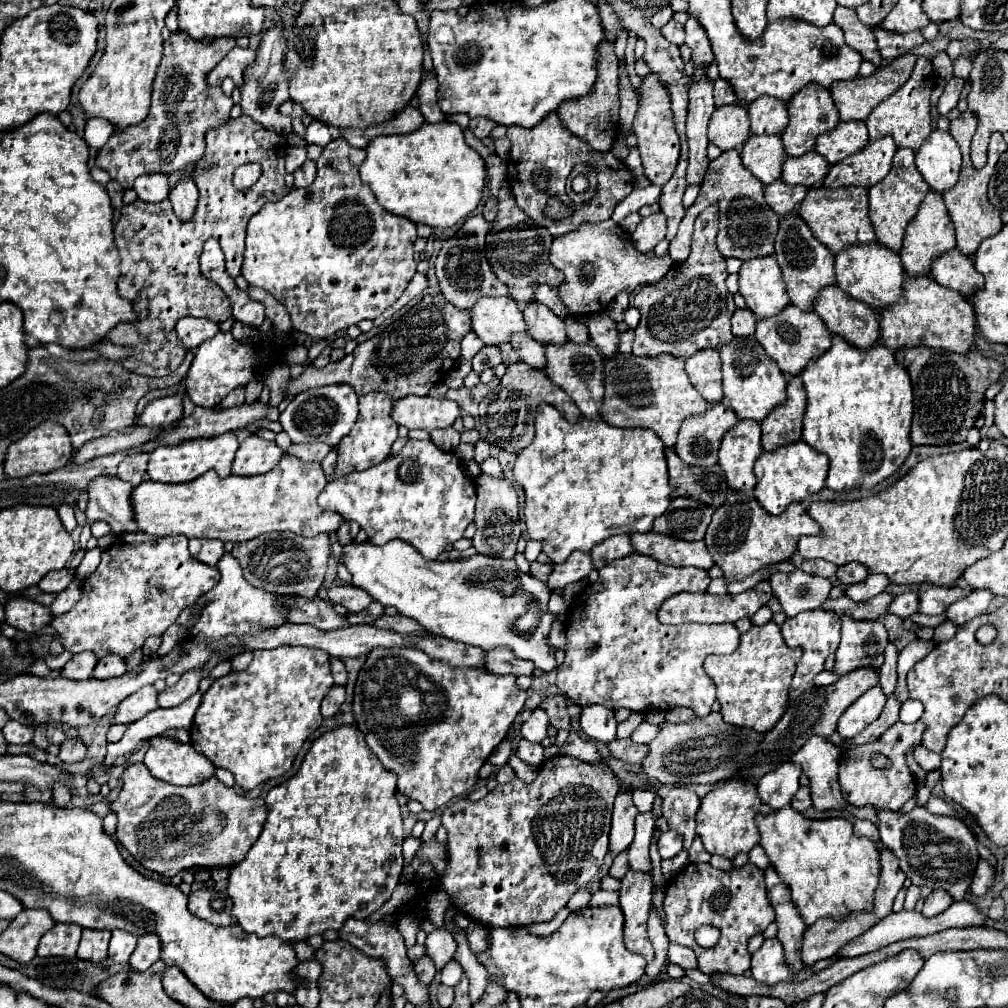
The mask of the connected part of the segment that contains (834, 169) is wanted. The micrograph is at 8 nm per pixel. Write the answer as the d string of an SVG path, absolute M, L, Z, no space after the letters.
M884 135L876 141L870 141L864 149L850 155L842 163L830 167L824 185L844 187L844 185L862 185L870 187L888 175L896 143L892 135Z

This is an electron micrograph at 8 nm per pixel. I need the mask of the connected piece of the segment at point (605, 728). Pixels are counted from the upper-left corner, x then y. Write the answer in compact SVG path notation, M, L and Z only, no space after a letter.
M586 705L582 707L582 715L580 715L580 727L582 731L602 743L610 743L616 739L616 719L614 719L614 711L604 707L604 705Z

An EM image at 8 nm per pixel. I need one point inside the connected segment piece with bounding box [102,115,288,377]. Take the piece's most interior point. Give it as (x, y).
(159, 274)

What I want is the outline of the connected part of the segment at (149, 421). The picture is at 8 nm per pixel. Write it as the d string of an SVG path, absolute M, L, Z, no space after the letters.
M170 395L156 399L146 405L144 413L138 419L138 425L144 427L168 427L182 417L182 397Z

